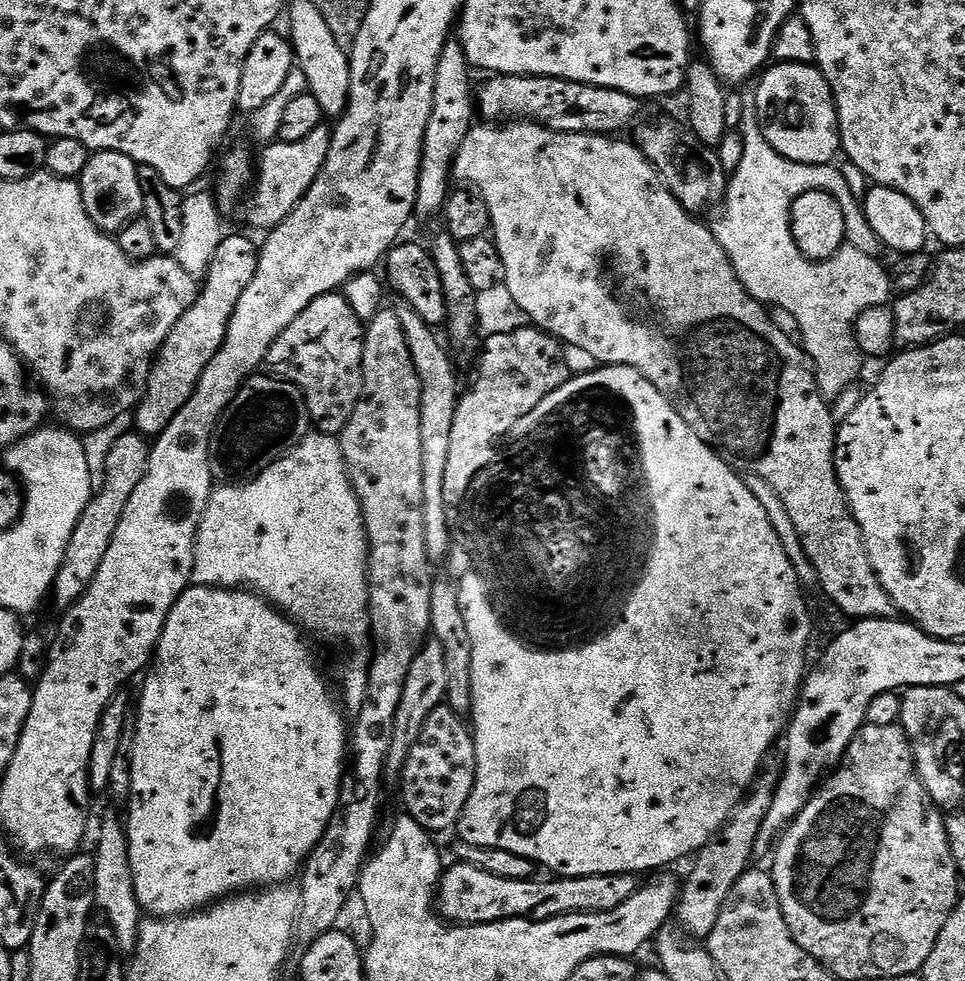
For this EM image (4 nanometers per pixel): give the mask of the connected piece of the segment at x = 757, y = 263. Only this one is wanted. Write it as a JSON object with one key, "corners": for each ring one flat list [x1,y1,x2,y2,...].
{"corners":[[756,122,745,123,742,131,742,162,738,162,735,172,731,173,724,203,715,213,717,216,710,220,712,233,730,258,736,277,742,282,744,289,761,304,773,309,781,308,786,315,792,316,797,330,800,331,799,343,812,360,812,371,816,374,816,384,820,392,825,398,838,397,857,383,856,375,860,372,862,353,860,344,856,341,856,319,862,314,862,310,889,303,888,292,893,291,889,273,885,265,883,268,870,253,863,252,860,248,843,246,828,260,811,260,804,256,795,244,792,233,791,210,795,200,807,191,826,191,841,202,848,202,852,200,850,186,846,178,842,178,835,163,808,165,783,157,763,137,760,125]]}

